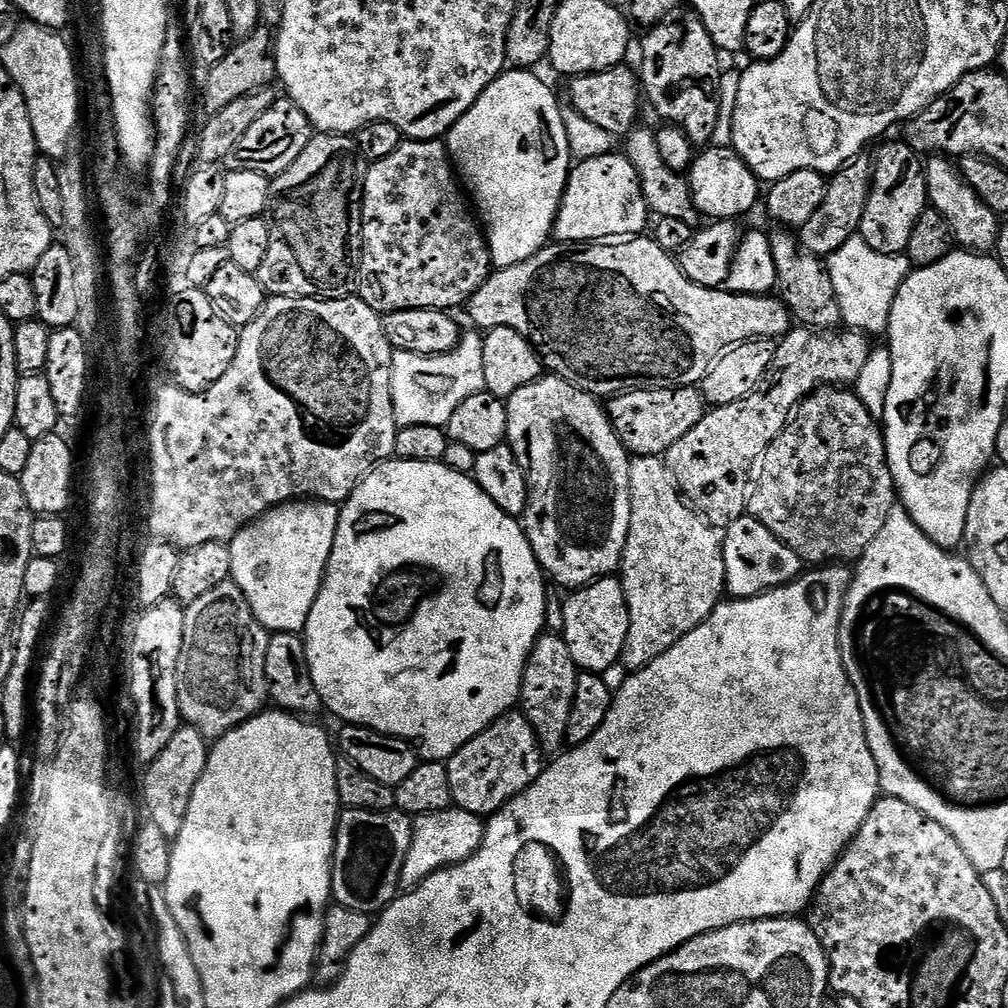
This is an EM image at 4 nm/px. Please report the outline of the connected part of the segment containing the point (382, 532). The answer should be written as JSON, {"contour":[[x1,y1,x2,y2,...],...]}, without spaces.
{"contour":[[389,458,383,464,377,464,340,508,338,530,334,534,324,581,303,630,306,662,321,705,329,708,344,724,373,728,375,732,411,742,425,761,446,762,459,748,466,746,466,742,482,734,482,730,489,728,505,712,517,707,528,656,534,650,536,639,545,631,547,587,544,569,540,567,528,535,524,533,523,523,517,517,507,516,498,510,469,473,450,470,442,462,435,464]]}

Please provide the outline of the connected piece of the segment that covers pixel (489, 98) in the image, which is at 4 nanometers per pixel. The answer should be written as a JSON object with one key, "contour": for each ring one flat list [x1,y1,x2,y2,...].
{"contour":[[532,70,501,72,476,99,474,106,470,106,470,110,458,118,446,137,453,169,482,221,488,253,496,268,526,262,526,258,538,254,553,239,560,199,564,197,568,173,574,167,570,142,566,142,566,126,562,122,562,104,556,101,551,86,539,80,536,74]]}

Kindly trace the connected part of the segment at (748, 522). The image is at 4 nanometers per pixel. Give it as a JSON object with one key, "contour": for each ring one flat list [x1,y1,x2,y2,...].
{"contour":[[747,514,740,516,723,533,724,561,726,562,726,578,724,587,729,597,737,600,749,600,761,596,775,588,786,586,801,575,802,562,790,546,786,546,762,522,758,522]]}

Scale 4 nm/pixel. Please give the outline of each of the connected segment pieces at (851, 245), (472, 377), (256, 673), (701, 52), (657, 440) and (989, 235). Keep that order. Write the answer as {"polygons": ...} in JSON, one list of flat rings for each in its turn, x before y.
{"polygons":[[[858,234,851,236,834,255,827,257,826,267,840,307,840,319,849,329,869,337,883,337,888,330,890,310,902,282,914,266,907,255,878,254]],[[465,331,460,345,441,356,419,356,409,352,393,351,390,390,394,402,396,423,406,426,438,426,444,428,450,422,450,414,470,398,470,394,484,391,482,350,484,336,479,331]],[[230,578,185,607,182,650,176,663,176,677,178,706,187,727,198,729,206,738,219,738,239,724,245,724,251,716,259,716,265,711,269,703,266,682,266,646,269,635,268,629,260,625,258,618,254,618,250,602,246,602,246,594,242,594,242,590,238,590]],[[677,10,663,16,645,32,648,33,640,40,638,79,647,103,648,100,652,103,653,110,664,119,661,121,681,128,693,146,707,145,720,120,720,100,716,97,720,64,716,61,718,50,706,26,695,12]],[[699,387,691,388,634,388,630,392,619,393,607,401,608,420,614,426,618,438,633,457,659,456,663,457,685,434,690,434,698,422,702,422,706,411,706,401]],[[936,154,929,160,932,161,927,161,924,174,924,181,928,187,928,204,935,212,942,214,942,218,946,218,948,229,952,232,952,239,961,249,981,254,991,253,996,247,996,239,1000,233,1001,217,994,210,990,210,990,206,986,206,982,202,982,198,978,198,978,194,974,194,974,190,970,190,967,182,960,177,959,167,951,159]]]}

